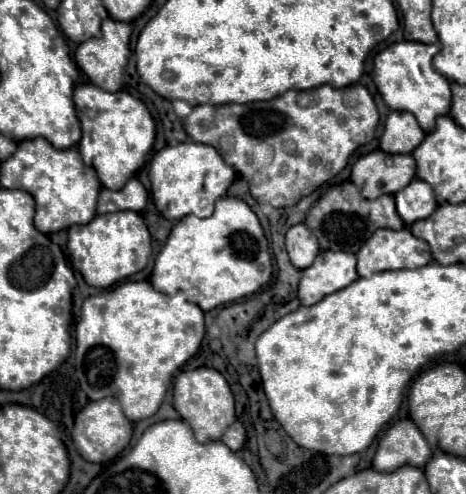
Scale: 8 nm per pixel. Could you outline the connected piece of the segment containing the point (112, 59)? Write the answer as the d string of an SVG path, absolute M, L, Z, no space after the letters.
M105 19L101 25L101 35L91 37L77 47L75 63L91 79L93 85L97 85L109 93L115 93L121 89L121 77L123 77L127 57L129 57L129 37L131 37L131 25L129 23Z

